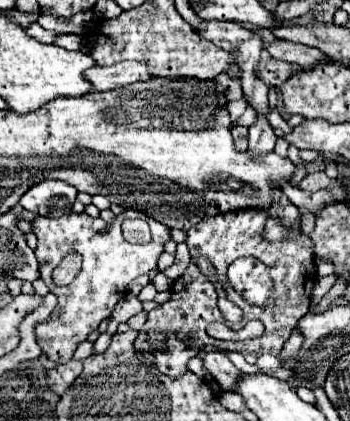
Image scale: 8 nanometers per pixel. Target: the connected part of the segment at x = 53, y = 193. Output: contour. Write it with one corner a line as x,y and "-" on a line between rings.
42,181
24,193
20,205
44,217
60,217
72,211
76,193
78,191
64,181

